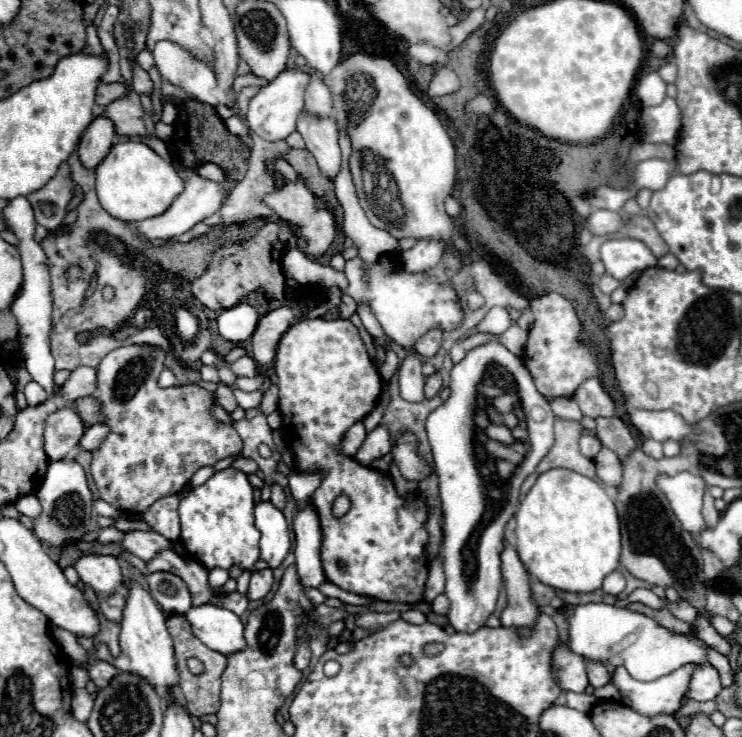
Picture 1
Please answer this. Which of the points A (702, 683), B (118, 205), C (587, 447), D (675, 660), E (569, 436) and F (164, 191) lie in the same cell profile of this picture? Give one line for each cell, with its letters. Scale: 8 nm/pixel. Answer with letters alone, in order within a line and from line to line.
A
B F
C
D
E

